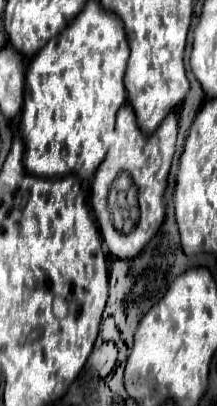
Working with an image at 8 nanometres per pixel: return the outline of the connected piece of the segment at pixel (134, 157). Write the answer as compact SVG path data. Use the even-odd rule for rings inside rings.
M125 104L117 112L115 136L117 138L109 148L105 162L101 162L97 168L91 184L91 210L109 254L119 260L129 260L143 252L147 242L157 234L165 220L163 196L175 152L177 114L171 112L157 128L157 132L147 136L139 130L131 106ZM131 192L135 192L135 220L131 220Z

